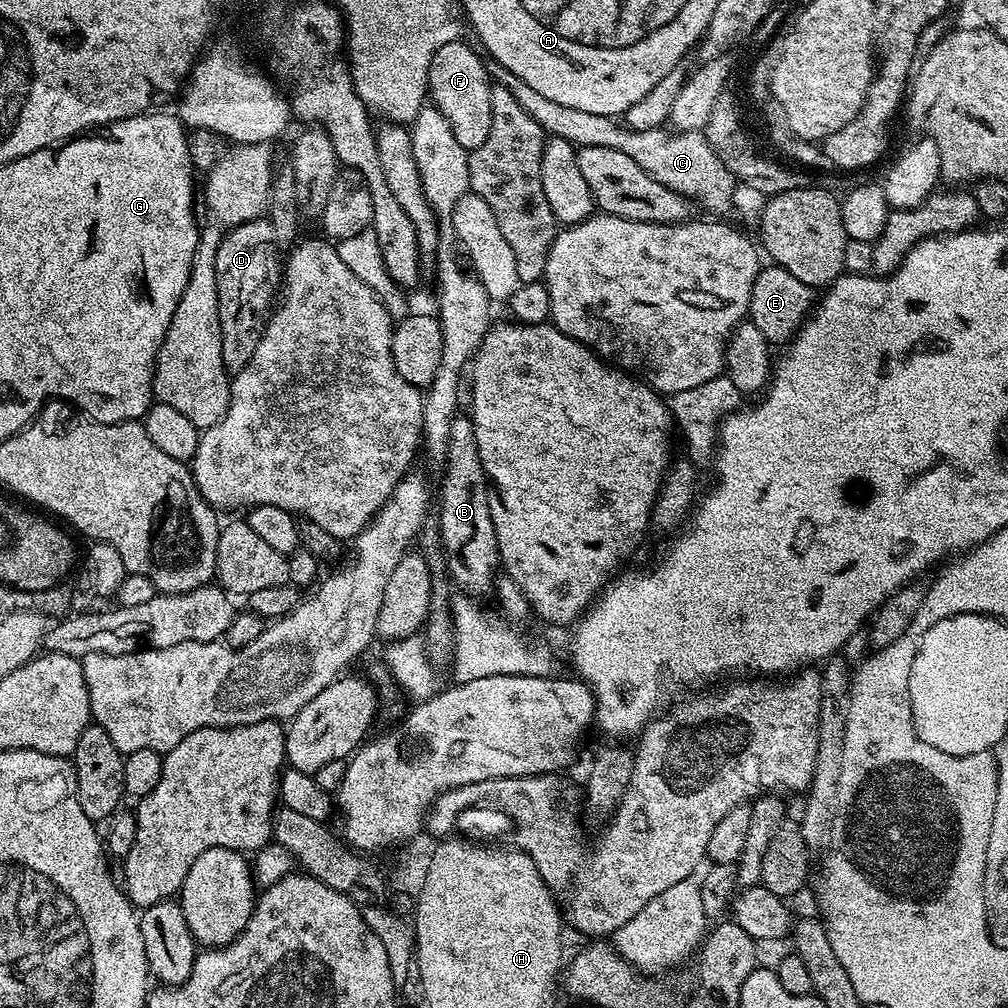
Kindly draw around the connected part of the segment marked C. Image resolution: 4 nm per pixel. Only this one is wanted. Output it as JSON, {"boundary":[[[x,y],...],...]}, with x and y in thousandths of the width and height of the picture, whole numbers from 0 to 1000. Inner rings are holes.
{"boundary":[[[493,66],[490,71],[491,82],[502,85],[502,89],[518,105],[534,125],[544,135],[562,137],[562,141],[574,146],[605,145],[609,149],[617,149],[624,157],[629,157],[649,181],[657,181],[665,188],[669,188],[688,203],[699,206],[702,210],[722,210],[726,206],[726,193],[730,190],[732,180],[716,161],[716,157],[707,149],[697,130],[672,131],[662,126],[645,129],[629,129],[612,121],[606,115],[584,113],[581,109],[569,109],[569,105],[558,105],[558,101],[550,101],[539,93],[534,93],[530,85],[526,85],[518,77]]]}

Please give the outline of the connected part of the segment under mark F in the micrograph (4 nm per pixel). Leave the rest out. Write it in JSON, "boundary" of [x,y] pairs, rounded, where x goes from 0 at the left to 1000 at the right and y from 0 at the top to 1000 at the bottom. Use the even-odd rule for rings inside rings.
{"boundary":[[[459,39],[442,42],[435,54],[431,54],[431,62],[427,62],[425,74],[425,95],[428,102],[446,121],[446,129],[450,129],[450,137],[463,151],[469,151],[486,133],[486,93],[489,80],[480,63],[460,45]]]}

